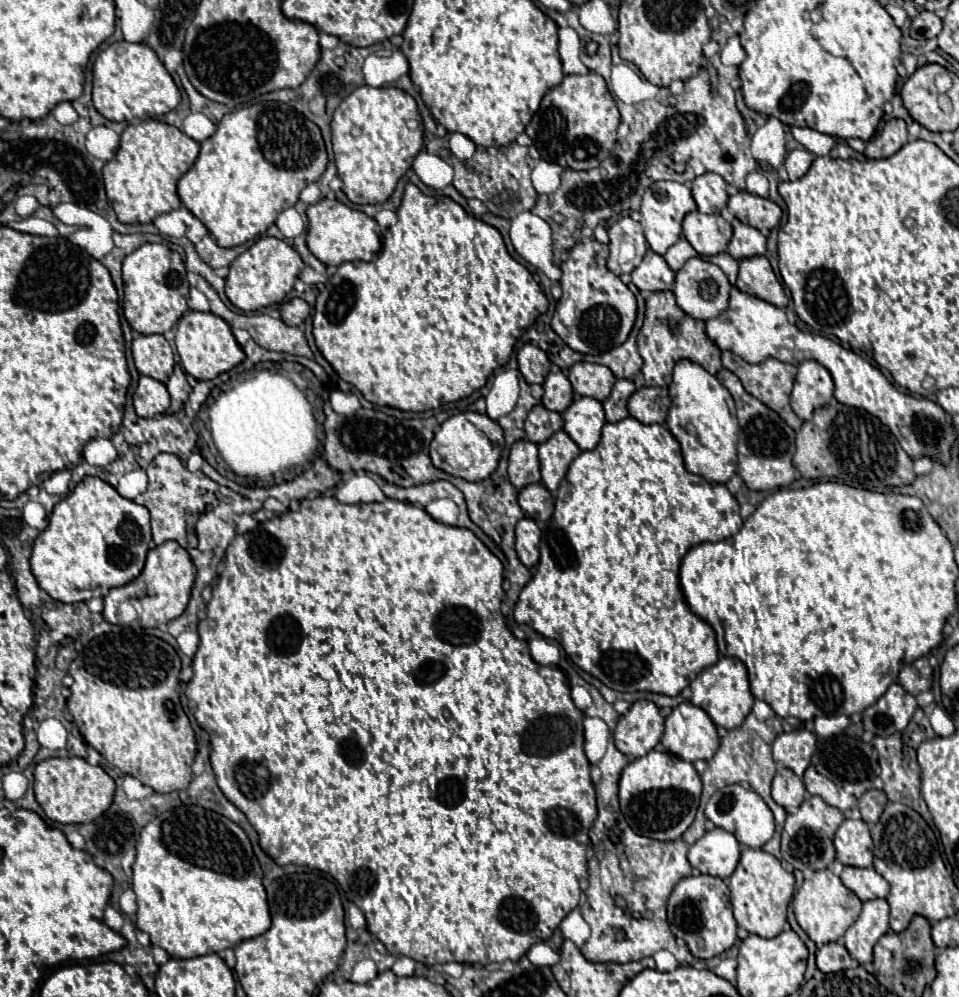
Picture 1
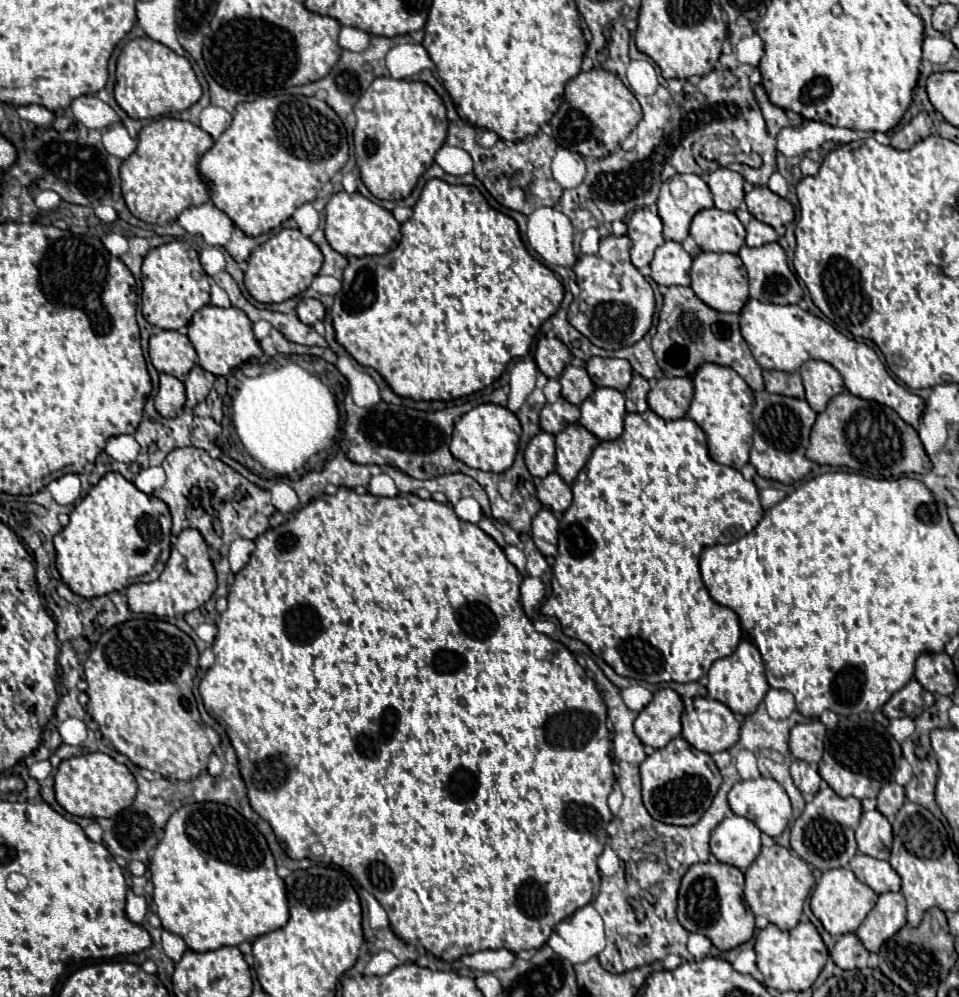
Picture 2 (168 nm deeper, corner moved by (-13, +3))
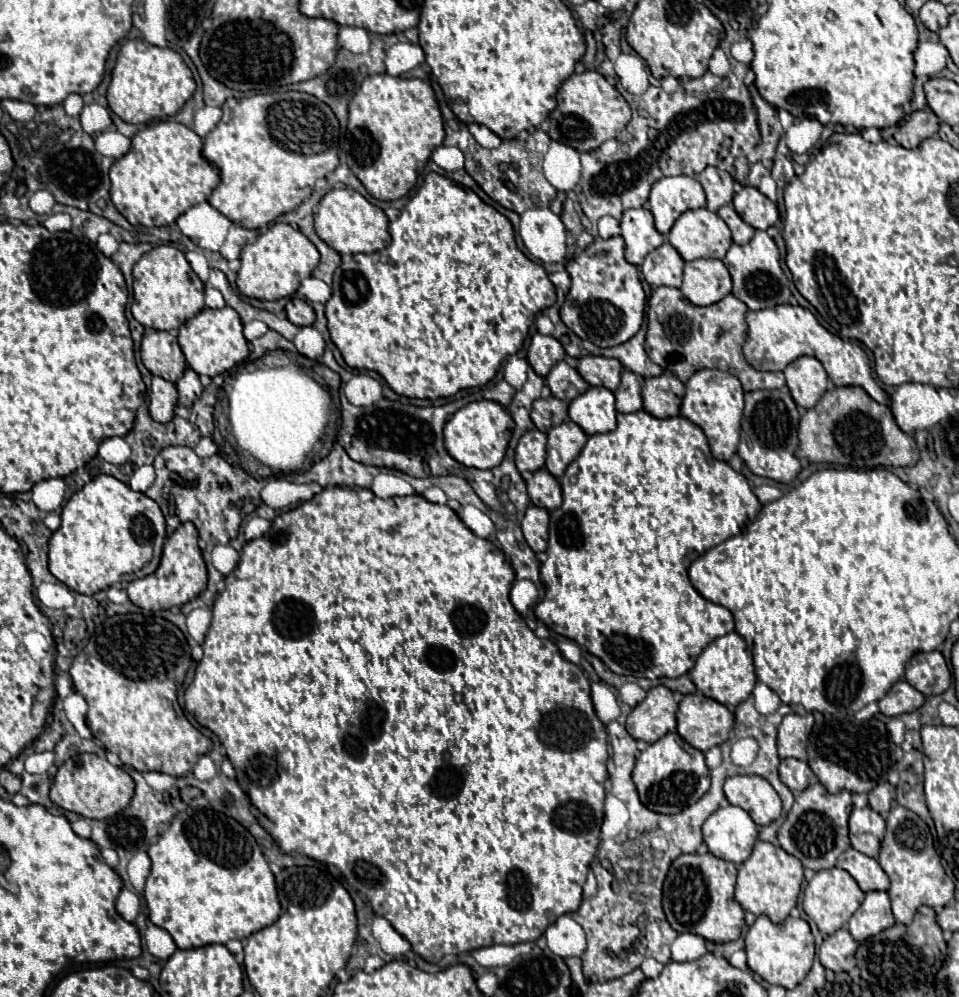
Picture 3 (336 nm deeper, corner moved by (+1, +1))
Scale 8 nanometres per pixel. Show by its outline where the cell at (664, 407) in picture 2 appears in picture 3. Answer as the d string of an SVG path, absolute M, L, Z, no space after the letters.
M660 374L646 378L642 384L644 410L656 418L670 418L680 414L680 404L684 398L684 384L674 374Z

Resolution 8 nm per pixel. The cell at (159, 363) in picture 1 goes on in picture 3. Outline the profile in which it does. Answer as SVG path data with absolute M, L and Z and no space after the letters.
M146 330L140 346L144 366L168 382L176 382L186 370L186 358L178 346L176 336L160 330Z

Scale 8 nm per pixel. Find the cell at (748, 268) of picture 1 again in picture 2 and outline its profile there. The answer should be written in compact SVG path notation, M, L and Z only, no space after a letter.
M764 244L760 248L748 248L744 246L738 256L742 258L748 276L750 276L750 296L760 302L774 302L774 304L798 304L802 298L802 288L796 280L796 276L788 268L786 254L780 244Z

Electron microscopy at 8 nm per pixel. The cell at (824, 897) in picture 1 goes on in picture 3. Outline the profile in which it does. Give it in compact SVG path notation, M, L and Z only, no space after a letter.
M838 866L816 872L816 876L808 882L808 886L804 890L804 910L816 922L816 926L822 934L834 934L836 930L846 926L846 922L858 910L862 900L864 900L864 892L858 888L856 880Z

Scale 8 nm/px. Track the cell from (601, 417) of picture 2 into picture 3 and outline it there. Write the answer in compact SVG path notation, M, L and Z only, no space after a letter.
M588 388L572 400L572 422L576 422L588 436L610 432L616 428L614 394L608 388Z

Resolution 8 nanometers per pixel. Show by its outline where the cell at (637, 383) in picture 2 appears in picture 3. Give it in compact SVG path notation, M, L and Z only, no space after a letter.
M624 370L622 382L618 390L614 392L616 396L616 410L618 412L636 412L642 408L642 394L640 394L640 376Z

